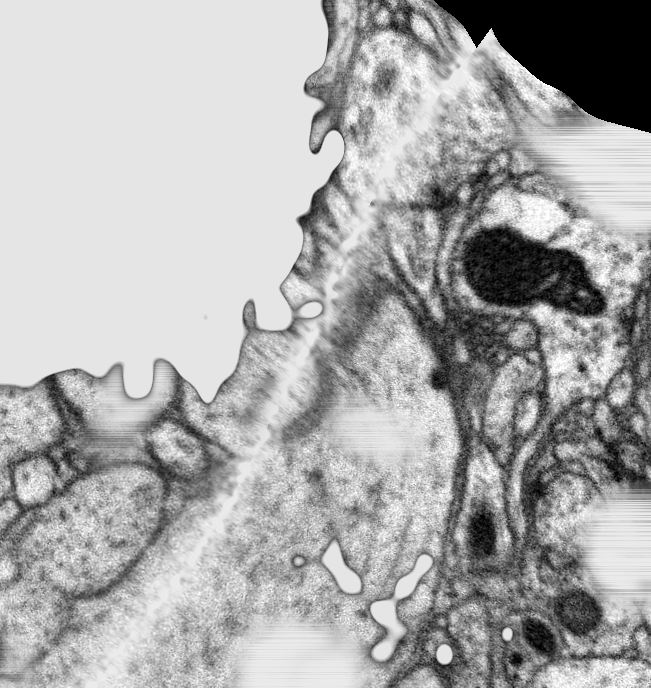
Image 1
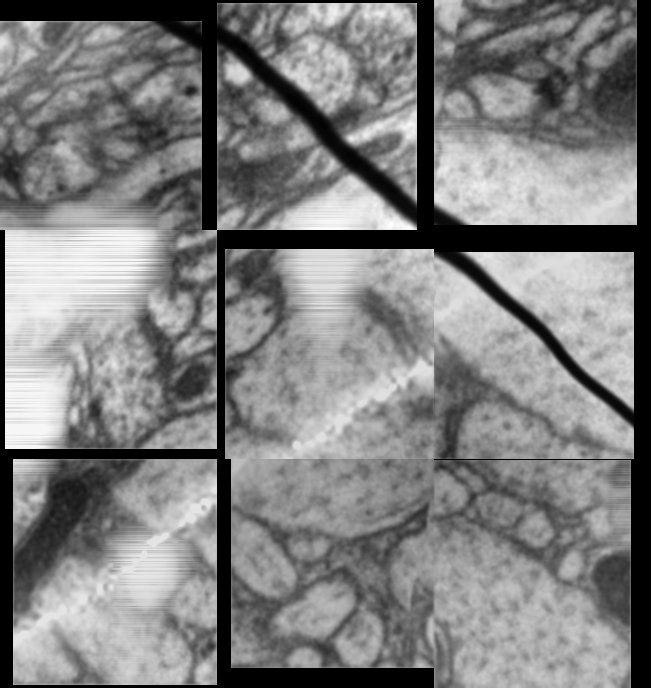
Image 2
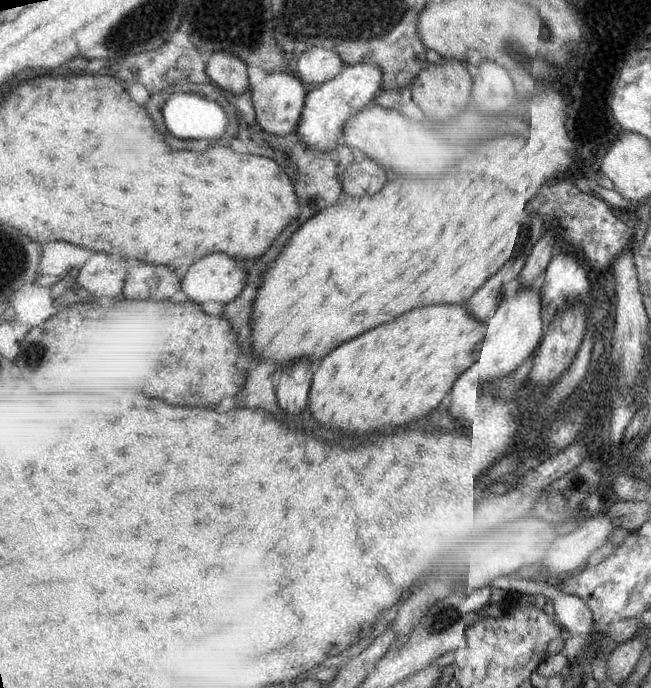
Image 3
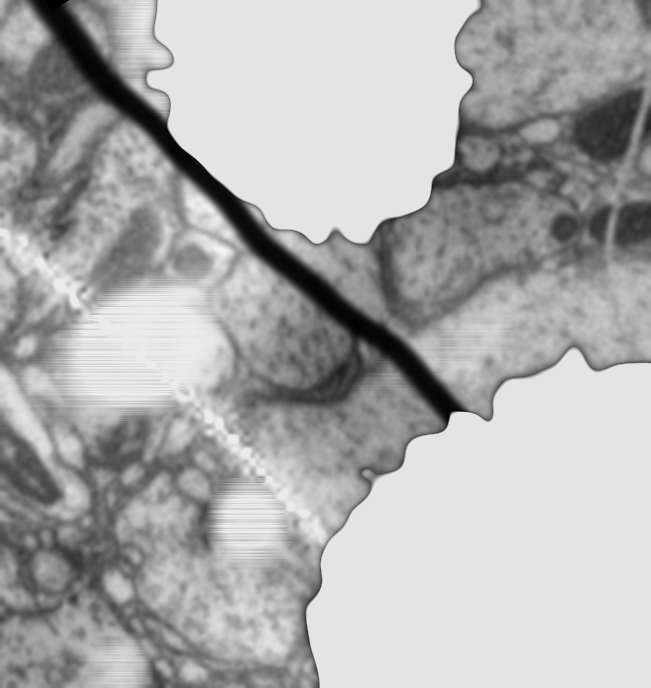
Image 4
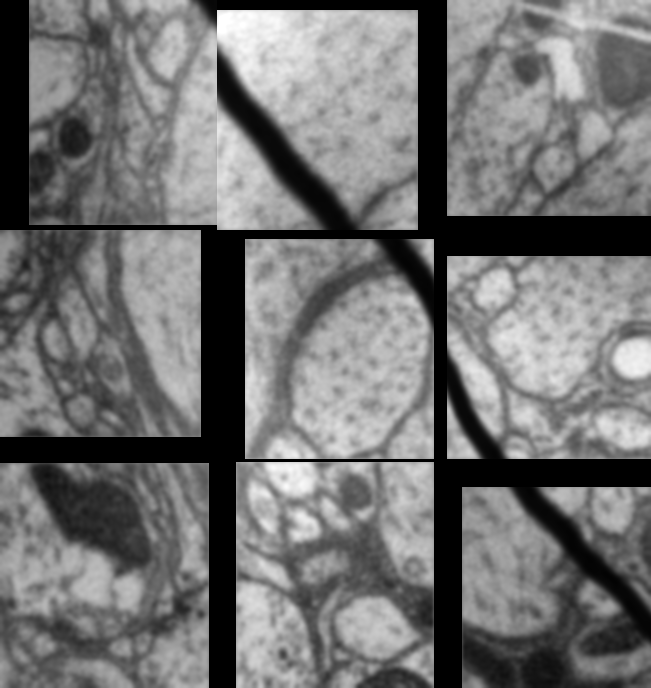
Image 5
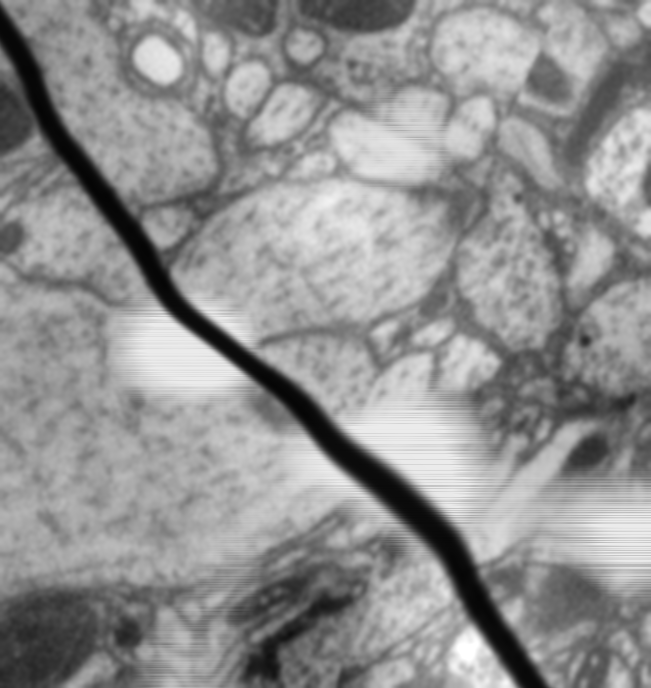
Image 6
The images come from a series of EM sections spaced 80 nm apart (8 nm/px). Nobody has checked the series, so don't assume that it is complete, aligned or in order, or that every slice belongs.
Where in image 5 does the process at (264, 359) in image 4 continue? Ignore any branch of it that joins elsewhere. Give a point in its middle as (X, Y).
(358, 359)

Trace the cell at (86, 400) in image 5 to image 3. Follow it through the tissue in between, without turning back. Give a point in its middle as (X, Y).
(631, 515)

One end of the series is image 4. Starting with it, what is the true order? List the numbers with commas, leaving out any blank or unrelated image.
4, 6, 2, 3, 5, 1

